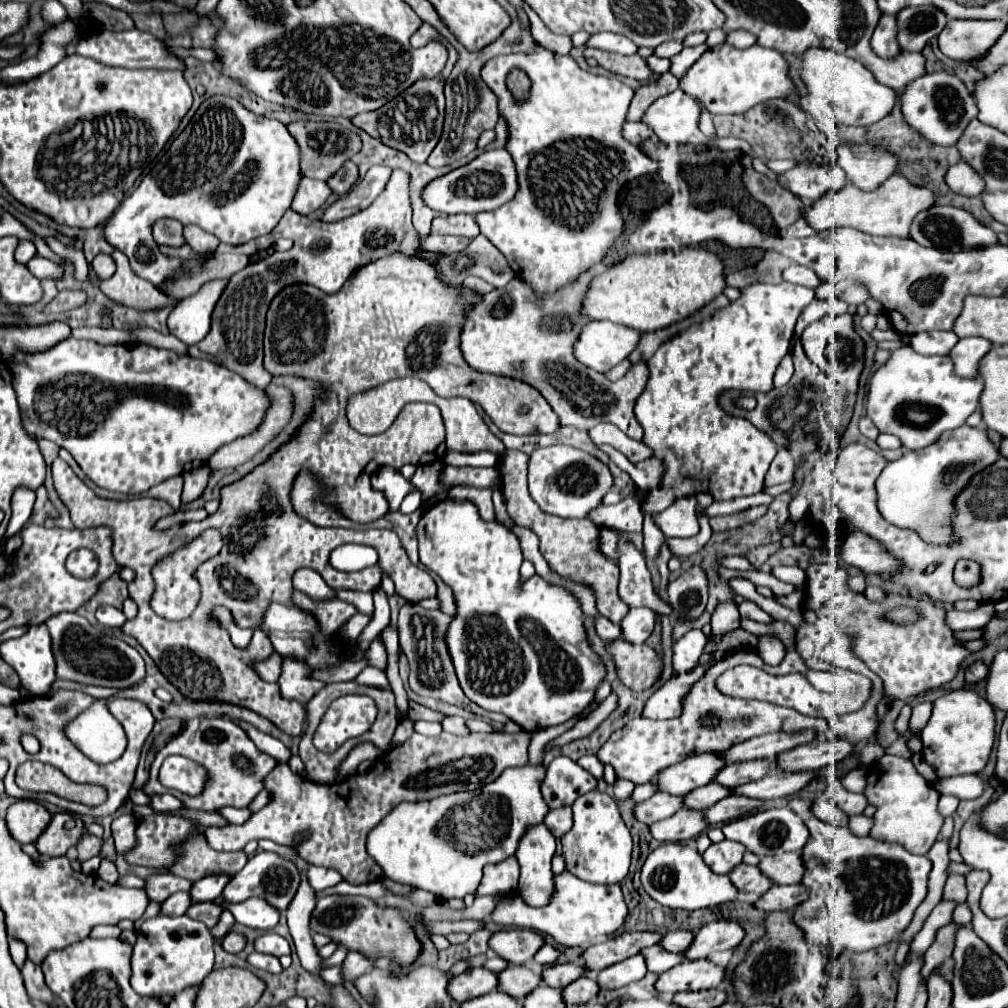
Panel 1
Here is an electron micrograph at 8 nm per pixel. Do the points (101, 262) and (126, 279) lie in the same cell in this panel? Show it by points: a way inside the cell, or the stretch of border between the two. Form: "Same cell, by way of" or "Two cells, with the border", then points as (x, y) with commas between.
Two cells, with the border (99, 279), (110, 278), (115, 273), (115, 268), (117, 268), (117, 265), (114, 257), (112, 257), (111, 254)

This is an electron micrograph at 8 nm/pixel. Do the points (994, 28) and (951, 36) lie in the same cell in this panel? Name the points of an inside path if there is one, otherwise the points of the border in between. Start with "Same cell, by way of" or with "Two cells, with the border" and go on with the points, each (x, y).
Same cell, by way of (972, 28)

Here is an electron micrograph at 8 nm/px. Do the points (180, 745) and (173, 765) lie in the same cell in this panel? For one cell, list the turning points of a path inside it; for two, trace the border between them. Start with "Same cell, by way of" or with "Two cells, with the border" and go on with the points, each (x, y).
Two cells, with the border (202, 767), (199, 766), (198, 763), (191, 762), (191, 759), (186, 759), (185, 757), (179, 755), (172, 755), (169, 756), (162, 763), (159, 772)

